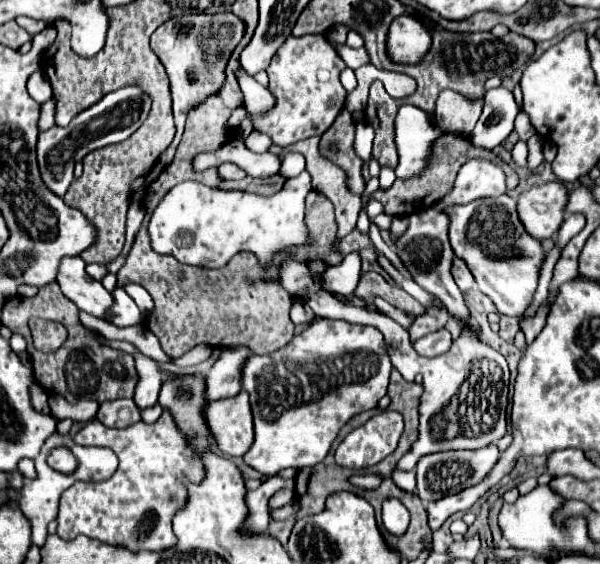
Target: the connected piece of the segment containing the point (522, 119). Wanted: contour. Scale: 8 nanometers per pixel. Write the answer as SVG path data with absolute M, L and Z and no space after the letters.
M519 111L515 122L514 130L517 132L519 139L527 142L528 140L528 115L523 111Z

